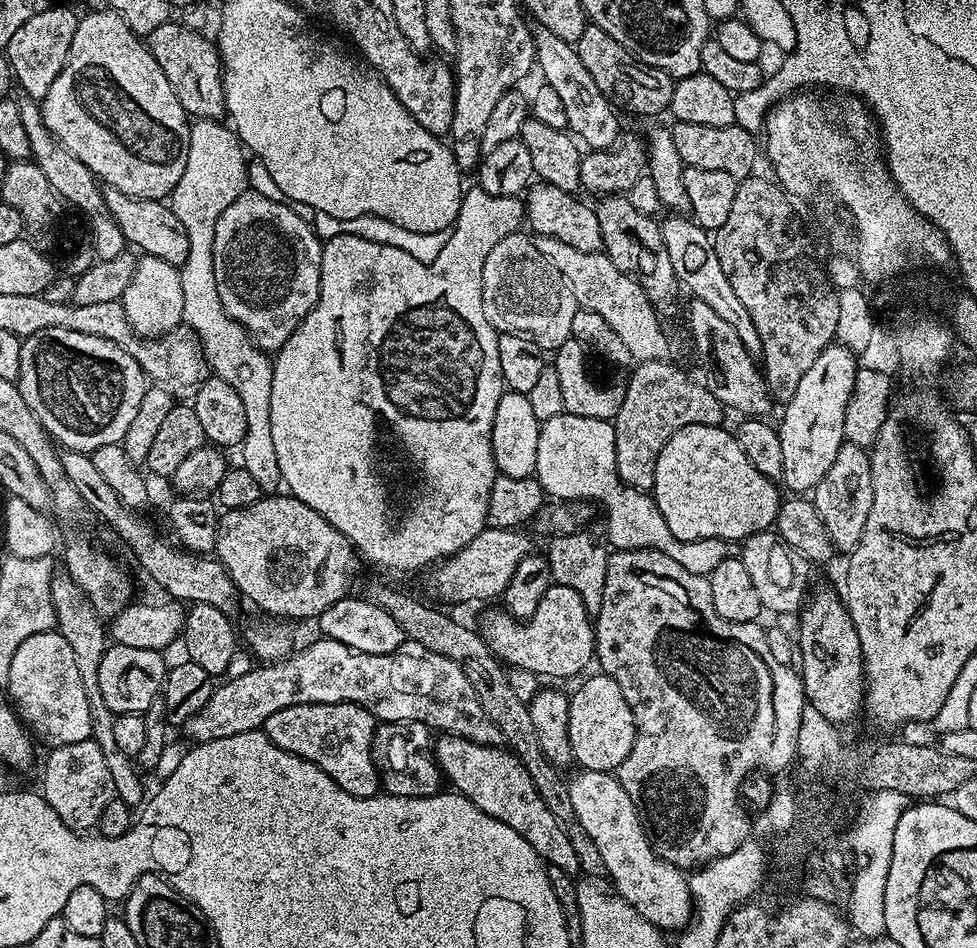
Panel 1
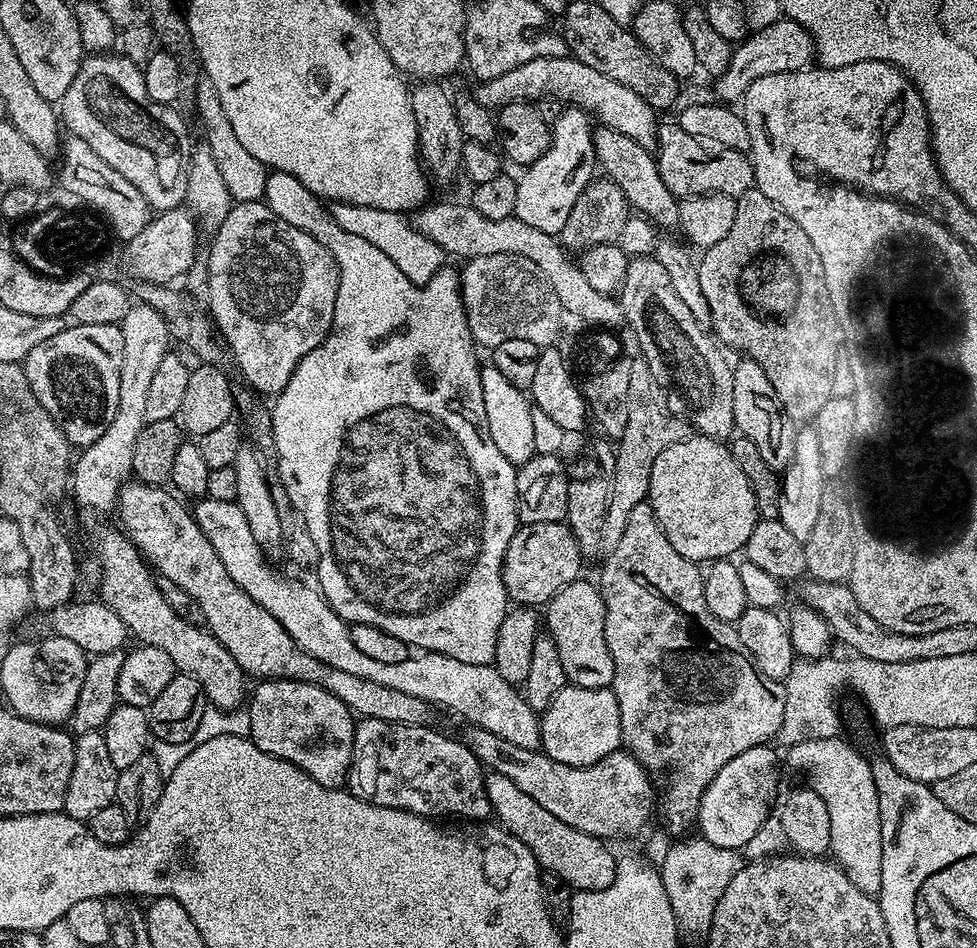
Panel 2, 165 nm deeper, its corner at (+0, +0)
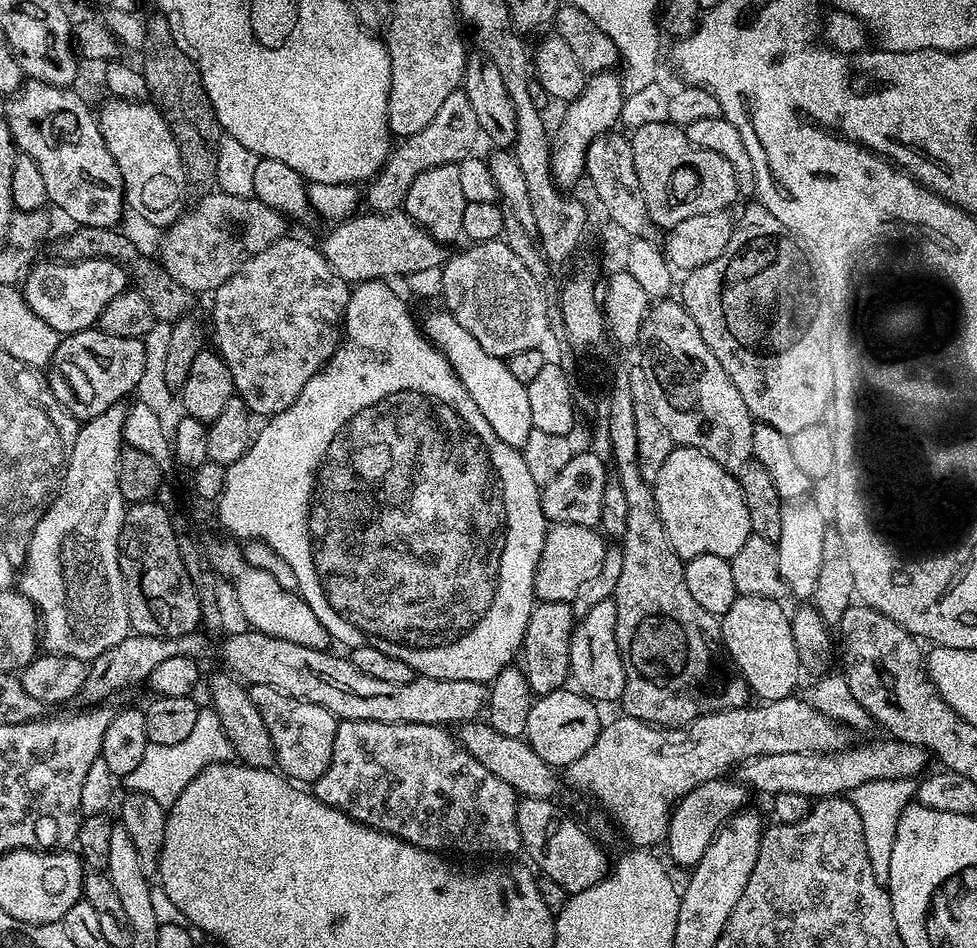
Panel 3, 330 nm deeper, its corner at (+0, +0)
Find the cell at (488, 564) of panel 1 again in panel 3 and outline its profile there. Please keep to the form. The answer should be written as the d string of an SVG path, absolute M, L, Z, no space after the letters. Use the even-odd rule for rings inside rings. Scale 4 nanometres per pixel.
M573 524L551 525L534 574L535 599L546 602L572 601L578 590L582 590L582 586L586 586L586 582L590 582L590 578L602 570L605 547L605 537L596 528Z

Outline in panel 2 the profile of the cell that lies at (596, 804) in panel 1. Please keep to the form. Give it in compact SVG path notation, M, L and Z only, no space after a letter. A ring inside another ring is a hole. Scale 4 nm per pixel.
M200 498L195 501L194 515L202 534L210 538L210 546L214 546L214 554L222 560L222 566L226 568L226 574L230 576L238 587L250 594L262 610L268 610L282 624L286 634L294 638L294 642L306 654L318 658L318 662L326 662L326 666L334 666L334 670L343 670L345 674L354 674L357 678L366 678L369 682L378 682L378 686L391 686L393 690L403 690L414 698L422 698L427 704L449 708L457 712L464 720L469 720L469 725L490 730L490 734L498 734L498 738L506 738L506 742L514 742L514 746L526 746L533 750L540 748L540 718L539 715L524 699L521 689L517 685L510 684L498 674L498 670L492 664L471 664L470 662L458 662L458 658L450 658L446 654L421 651L419 654L410 654L406 662L378 662L362 654L358 646L354 646L354 638L350 638L350 625L329 606L327 600L311 583L303 584L300 580L287 580L284 576L276 576L274 569L268 565L264 557L265 549L254 538L246 523L246 514L242 514L239 504L235 502L218 502Z

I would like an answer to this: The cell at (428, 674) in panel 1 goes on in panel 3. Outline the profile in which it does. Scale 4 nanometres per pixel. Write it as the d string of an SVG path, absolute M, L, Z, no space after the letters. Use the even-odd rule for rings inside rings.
M793 694L782 698L781 700L770 700L767 702L756 702L751 706L743 708L727 708L721 712L711 712L705 716L700 716L696 720L692 720L683 728L662 728L654 724L647 724L633 716L623 714L617 715L617 720L612 720L601 727L598 738L594 742L594 746L590 746L590 750L586 750L586 754L582 754L582 758L578 758L578 762L570 762L566 769L566 784L572 788L577 788L580 792L589 792L602 807L608 811L608 816L628 835L629 845L635 846L637 849L651 849L651 844L660 844L668 834L668 824L671 822L671 816L674 807L683 798L684 795L690 794L695 787L700 786L704 782L710 782L711 779L718 779L725 775L727 768L735 769L746 760L752 760L756 756L765 756L766 754L798 754L799 752L840 752L842 749L849 747L853 743L853 733L847 727L841 726L836 721L831 720L829 716L824 716L816 709L807 699L801 698L799 695Z

